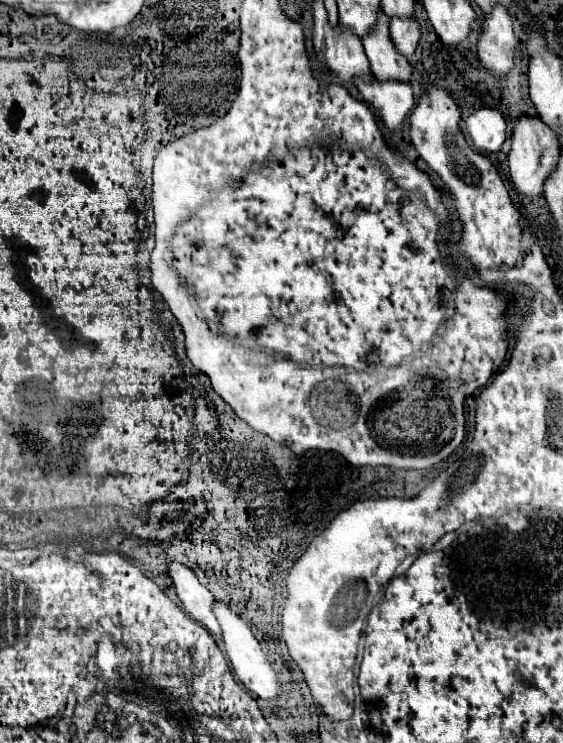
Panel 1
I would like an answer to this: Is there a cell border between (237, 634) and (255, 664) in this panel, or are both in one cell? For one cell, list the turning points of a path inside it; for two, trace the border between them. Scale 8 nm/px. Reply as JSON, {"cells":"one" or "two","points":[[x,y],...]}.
{"cells":"one","points":[[247,649]]}

